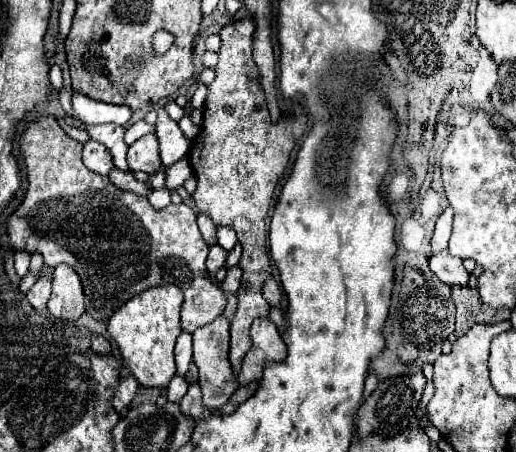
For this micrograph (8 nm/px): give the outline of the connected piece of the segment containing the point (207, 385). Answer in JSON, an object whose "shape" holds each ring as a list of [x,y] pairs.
{"shape":[[[219,316],[211,324],[193,332],[193,362],[199,368],[199,386],[203,392],[205,408],[221,408],[237,390],[237,380],[229,362],[229,322]]]}

